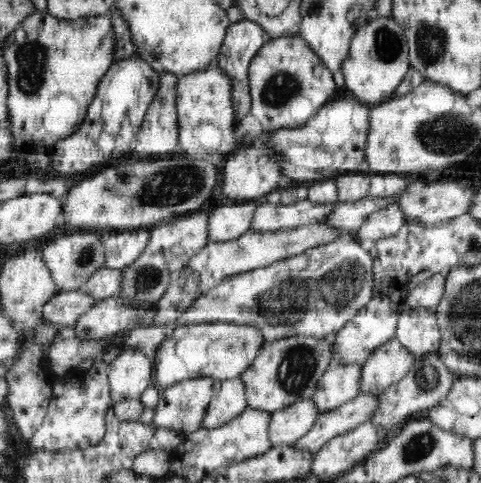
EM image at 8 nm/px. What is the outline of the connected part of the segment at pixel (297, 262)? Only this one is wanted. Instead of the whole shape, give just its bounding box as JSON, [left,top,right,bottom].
[123,236,373,363]

